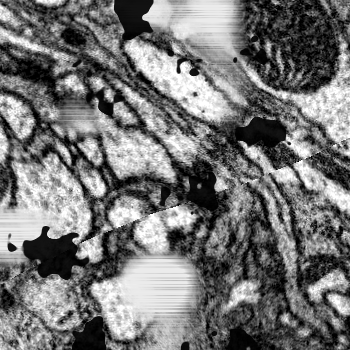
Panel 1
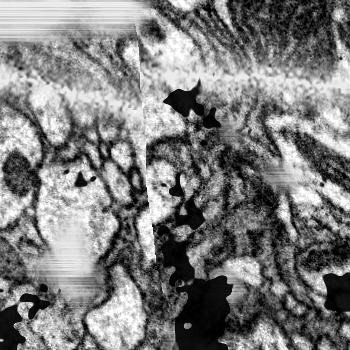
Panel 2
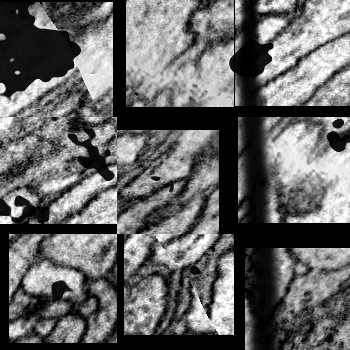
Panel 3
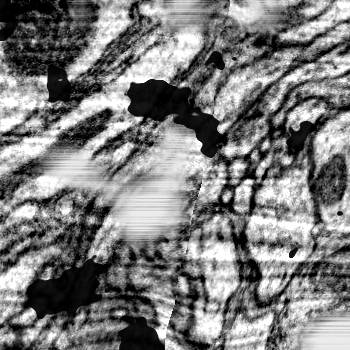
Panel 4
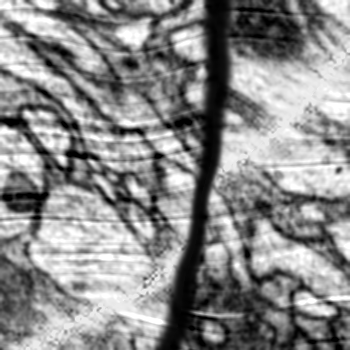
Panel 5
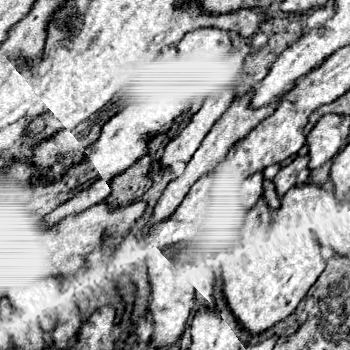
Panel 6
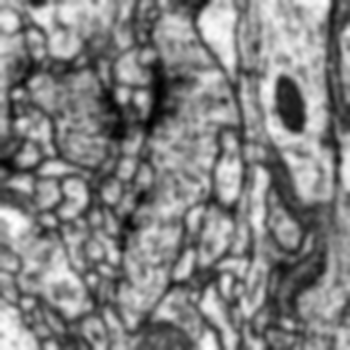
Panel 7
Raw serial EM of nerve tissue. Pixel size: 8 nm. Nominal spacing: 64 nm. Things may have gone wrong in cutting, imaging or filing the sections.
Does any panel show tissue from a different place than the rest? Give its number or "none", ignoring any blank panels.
7

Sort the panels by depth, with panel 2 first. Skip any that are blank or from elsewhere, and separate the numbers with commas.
2, 1, 4, 5, 6, 3

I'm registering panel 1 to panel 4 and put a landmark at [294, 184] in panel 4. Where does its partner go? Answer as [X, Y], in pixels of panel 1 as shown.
[36, 184]

